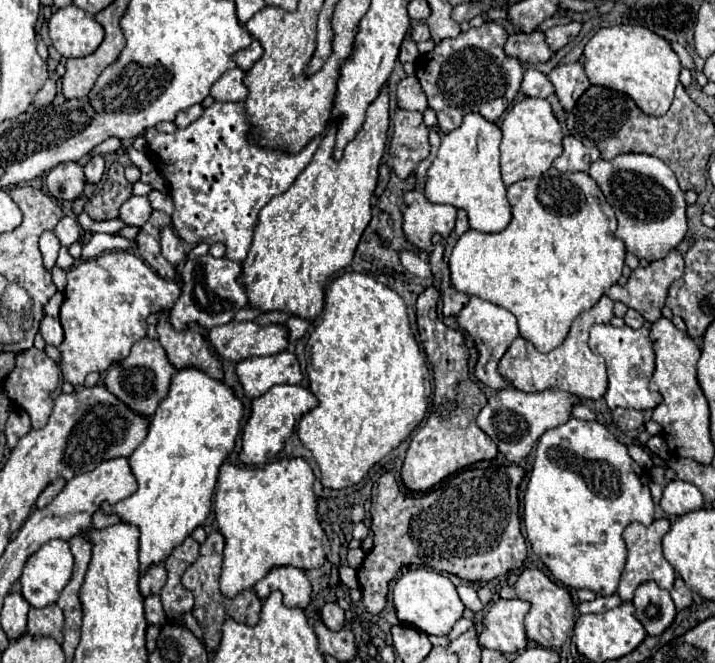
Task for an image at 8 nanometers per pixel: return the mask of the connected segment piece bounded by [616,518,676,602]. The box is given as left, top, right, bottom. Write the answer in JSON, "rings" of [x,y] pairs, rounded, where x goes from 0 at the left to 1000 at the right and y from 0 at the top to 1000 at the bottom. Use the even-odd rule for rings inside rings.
{"rings":[[[923,781],[923,784],[915,784],[909,793],[901,793],[895,787],[884,787],[876,799],[873,799],[873,817],[876,817],[876,830],[878,830],[878,842],[876,842],[876,854],[870,860],[870,869],[867,869],[867,884],[864,884],[864,899],[870,908],[884,908],[887,902],[887,890],[906,878],[906,875],[915,875],[923,887],[929,890],[937,890],[943,884],[943,872],[945,872],[945,863],[943,857],[934,851],[934,845],[926,839],[926,808],[937,799],[937,787]]]}

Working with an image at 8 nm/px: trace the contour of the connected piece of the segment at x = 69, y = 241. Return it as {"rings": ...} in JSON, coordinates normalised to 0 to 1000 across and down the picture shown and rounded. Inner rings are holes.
{"rings":[[[90,326],[81,335],[78,347],[76,347],[76,353],[81,356],[87,371],[101,371],[103,365],[109,365],[112,362],[112,350],[115,350],[115,344],[112,344],[112,338],[109,338],[109,332],[103,326]]]}

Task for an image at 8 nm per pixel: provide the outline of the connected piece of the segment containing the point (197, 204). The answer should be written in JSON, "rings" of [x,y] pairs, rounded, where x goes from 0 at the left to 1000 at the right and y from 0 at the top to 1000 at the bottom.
{"rings":[[[299,154],[274,184],[263,193],[249,193],[243,202],[229,202],[218,193],[207,193],[201,202],[207,235],[238,281],[246,314],[241,344],[263,368],[313,365],[316,389],[333,395],[344,389],[352,371],[364,317],[422,262],[450,214],[450,205],[442,205],[420,229],[406,232],[394,223],[350,214],[347,202],[355,205],[355,196],[338,154]]]}

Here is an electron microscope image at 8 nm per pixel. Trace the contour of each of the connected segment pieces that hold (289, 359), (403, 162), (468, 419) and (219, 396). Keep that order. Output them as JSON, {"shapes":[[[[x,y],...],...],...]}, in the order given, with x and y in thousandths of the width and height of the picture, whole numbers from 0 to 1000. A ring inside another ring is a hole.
{"shapes":[[[[392,531],[380,537],[352,537],[330,552],[336,579],[341,582],[344,597],[361,600],[375,591],[383,579],[420,579],[422,561],[414,534]]],[[[554,166],[551,175],[551,202],[545,211],[548,256],[559,271],[568,271],[582,259],[585,247],[599,238],[601,193],[590,184],[587,169]]],[[[596,434],[582,456],[585,498],[593,531],[607,558],[607,612],[599,637],[576,658],[568,694],[562,700],[562,724],[573,739],[601,739],[627,715],[671,694],[688,694],[697,685],[691,664],[666,640],[669,621],[683,609],[671,582],[655,561],[655,522],[646,498],[627,495],[610,471],[613,437]]],[[[271,552],[252,555],[241,567],[235,597],[221,609],[204,664],[187,679],[185,691],[179,691],[185,715],[193,724],[193,739],[185,748],[168,754],[162,763],[151,763],[151,760],[143,763],[148,775],[162,772],[171,778],[173,787],[190,790],[196,796],[196,863],[199,866],[210,851],[229,848],[235,836],[243,830],[243,824],[257,817],[257,811],[266,808],[271,796],[277,796],[291,781],[297,769],[297,748],[305,727],[305,709],[310,697],[319,691],[319,685],[327,679],[330,661],[336,655],[338,627],[341,627],[341,609],[330,597],[327,585],[319,582],[313,573],[297,570]]]]}

